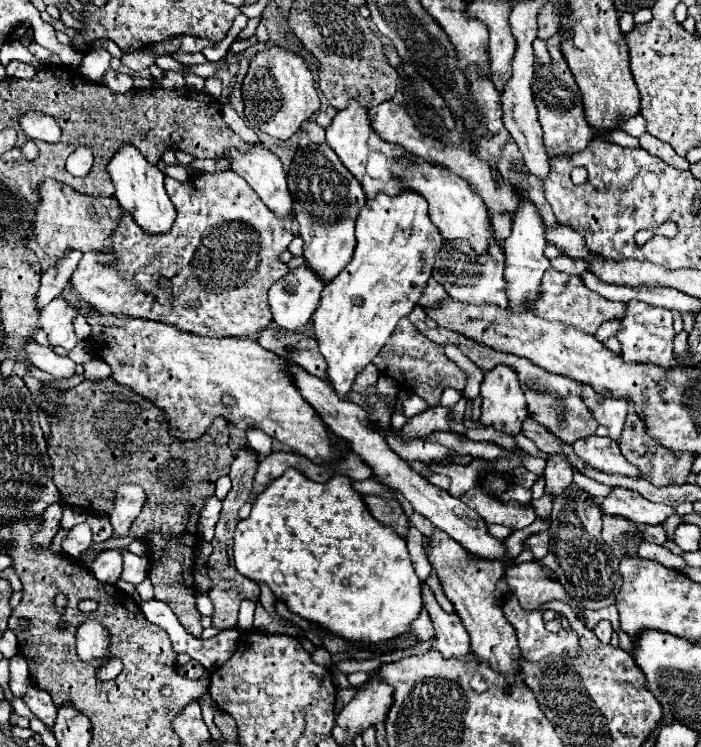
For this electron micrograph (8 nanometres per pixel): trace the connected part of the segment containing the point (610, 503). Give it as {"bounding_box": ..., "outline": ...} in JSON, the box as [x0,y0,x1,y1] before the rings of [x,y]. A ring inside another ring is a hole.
{"bounding_box":[601,488,675,524],"outline":[[[611,488],[609,496],[603,498],[601,508],[605,514],[623,516],[641,524],[663,524],[667,516],[671,516],[675,510],[665,504],[655,504],[651,500],[645,500],[637,496],[637,492],[629,492],[627,488]]]}

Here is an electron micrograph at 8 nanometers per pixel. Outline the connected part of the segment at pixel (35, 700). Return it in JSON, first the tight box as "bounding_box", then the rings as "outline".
{"bounding_box":[23,682,57,730],"outline":[[[29,682],[23,702],[49,730],[53,728],[53,724],[57,720],[57,704],[53,704],[53,698],[49,698],[49,692],[45,692],[43,688],[37,688],[37,684]]]}

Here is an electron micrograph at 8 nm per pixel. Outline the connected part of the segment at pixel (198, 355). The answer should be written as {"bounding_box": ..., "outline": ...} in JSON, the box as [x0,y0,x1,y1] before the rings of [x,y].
{"bounding_box":[87,314,345,464],"outline":[[[89,314],[87,322],[93,328],[93,338],[89,338],[89,344],[93,346],[95,354],[101,356],[113,368],[111,378],[163,408],[169,420],[169,428],[179,440],[197,440],[211,426],[213,418],[223,416],[227,422],[241,430],[263,430],[265,434],[287,444],[301,456],[307,456],[315,464],[333,464],[345,456],[345,452],[339,450],[331,440],[329,428],[325,426],[321,416],[317,416],[317,410],[311,408],[311,404],[301,396],[299,388],[293,386],[293,378],[287,376],[291,362],[277,356],[275,352],[261,348],[255,340],[209,336],[205,338],[191,332],[183,332],[163,322],[113,314]]]}

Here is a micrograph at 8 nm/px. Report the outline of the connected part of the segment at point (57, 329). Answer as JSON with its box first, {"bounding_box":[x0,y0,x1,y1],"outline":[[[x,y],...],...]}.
{"bounding_box":[41,296,85,352],"outline":[[[63,296],[53,298],[47,306],[41,308],[41,328],[49,336],[51,346],[63,346],[67,352],[77,344],[77,334],[73,328],[73,320],[83,314],[85,308],[77,308],[67,304]]]}

